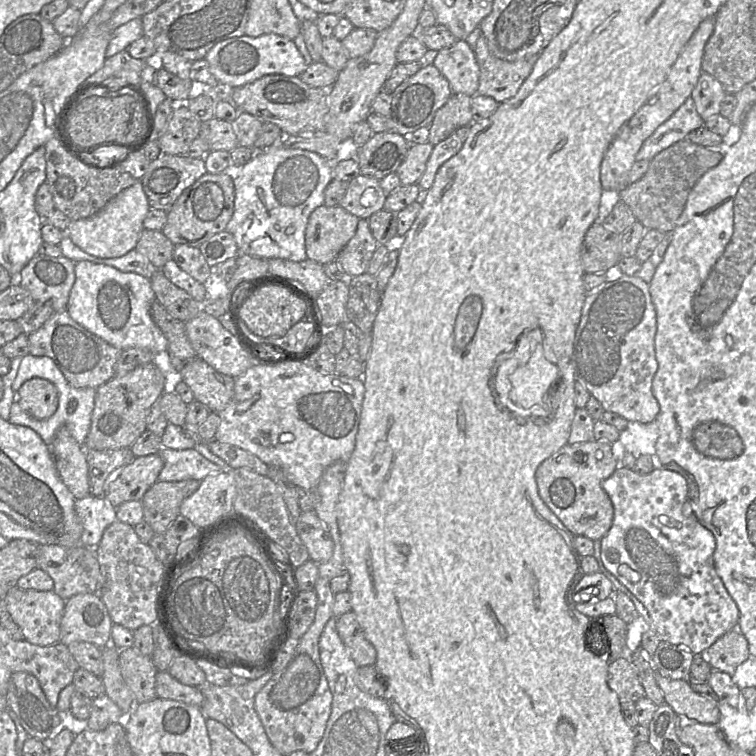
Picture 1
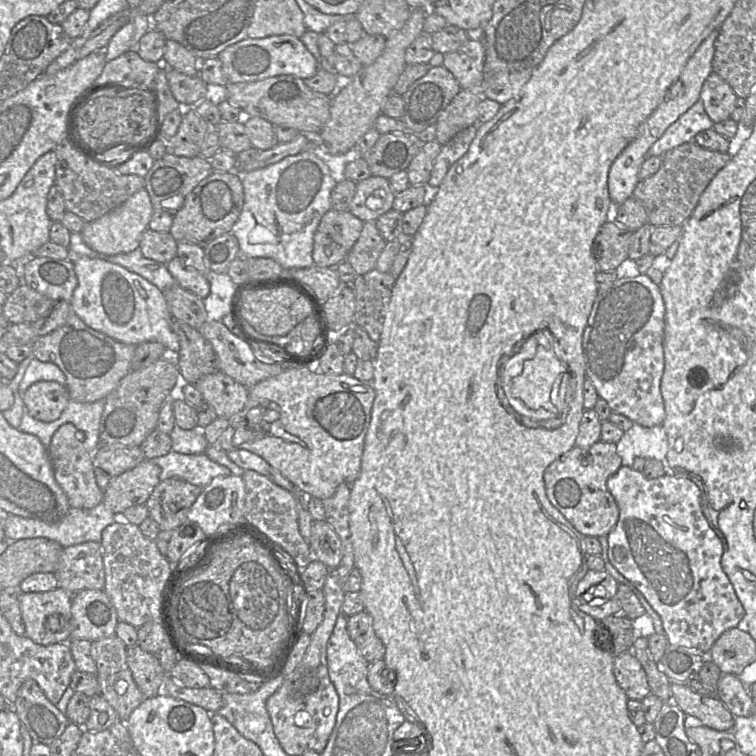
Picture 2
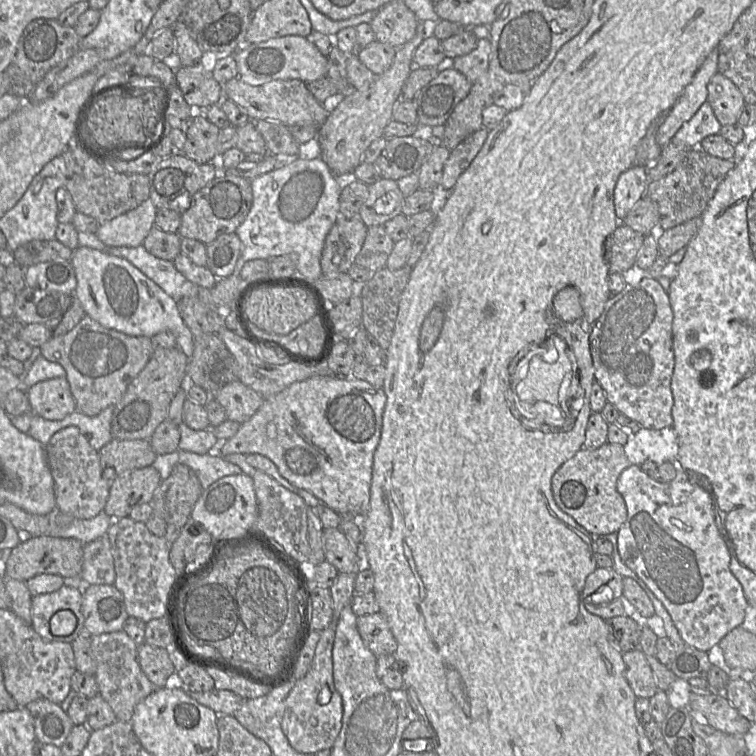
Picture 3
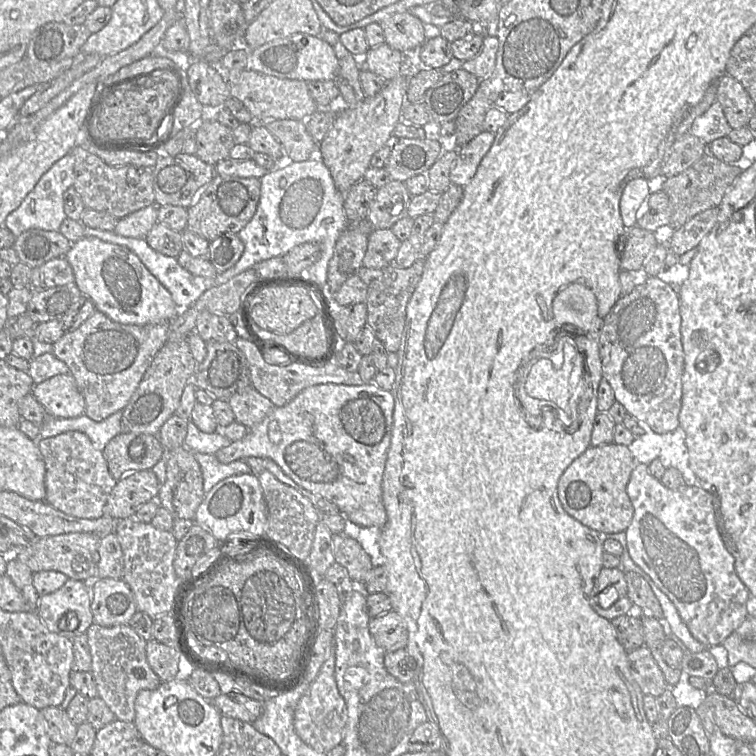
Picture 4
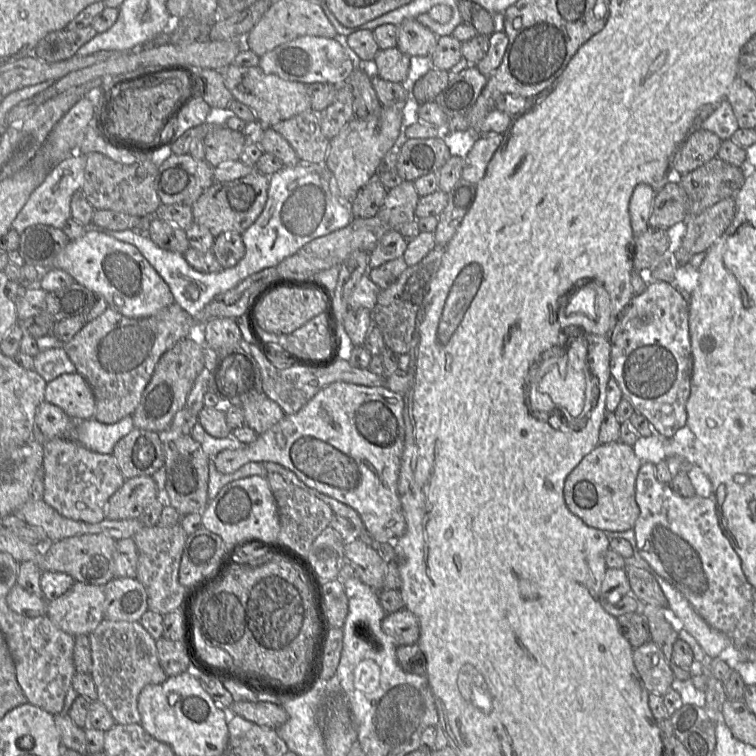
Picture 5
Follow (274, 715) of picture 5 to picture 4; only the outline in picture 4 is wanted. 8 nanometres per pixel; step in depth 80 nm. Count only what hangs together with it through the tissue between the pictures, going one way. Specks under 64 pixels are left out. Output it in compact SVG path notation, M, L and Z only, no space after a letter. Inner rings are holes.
M239 692L221 693L208 700L222 716L253 723L263 711L263 702L250 699Z

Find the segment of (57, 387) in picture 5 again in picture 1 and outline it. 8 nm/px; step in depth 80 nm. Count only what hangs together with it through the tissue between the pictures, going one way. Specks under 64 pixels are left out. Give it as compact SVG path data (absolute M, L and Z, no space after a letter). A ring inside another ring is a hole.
M31 378L18 390L17 402L30 417L45 420L56 412L59 394L56 386L49 380Z

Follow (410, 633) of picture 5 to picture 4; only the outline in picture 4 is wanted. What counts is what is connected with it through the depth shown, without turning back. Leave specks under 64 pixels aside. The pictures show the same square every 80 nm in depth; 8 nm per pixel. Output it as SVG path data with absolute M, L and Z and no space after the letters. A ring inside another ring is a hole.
M389 611L369 621L369 631L376 644L386 652L405 649L408 643L408 630L401 616Z

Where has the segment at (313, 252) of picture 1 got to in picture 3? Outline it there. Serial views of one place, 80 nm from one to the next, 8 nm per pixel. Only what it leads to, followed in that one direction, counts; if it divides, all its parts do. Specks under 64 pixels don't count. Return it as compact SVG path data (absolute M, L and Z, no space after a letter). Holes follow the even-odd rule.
M340 217L325 238L320 265L322 274L333 279L347 273L354 265L367 234L367 226L359 217Z

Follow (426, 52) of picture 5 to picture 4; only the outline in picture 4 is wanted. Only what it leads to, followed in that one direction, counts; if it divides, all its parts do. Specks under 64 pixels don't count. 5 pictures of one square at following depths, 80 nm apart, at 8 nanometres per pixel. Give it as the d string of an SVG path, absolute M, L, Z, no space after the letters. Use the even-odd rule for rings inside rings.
M410 12L393 14L384 19L379 25L384 32L385 44L401 53L420 49L427 40L423 23Z

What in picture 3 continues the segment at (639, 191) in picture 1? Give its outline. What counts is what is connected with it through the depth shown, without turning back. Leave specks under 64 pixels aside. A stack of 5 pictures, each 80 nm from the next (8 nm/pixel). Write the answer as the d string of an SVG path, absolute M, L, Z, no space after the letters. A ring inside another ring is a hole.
M691 148L671 173L649 181L644 197L651 199L657 205L661 229L670 229L699 217L713 198L718 185L734 167L733 160L709 155L700 148Z

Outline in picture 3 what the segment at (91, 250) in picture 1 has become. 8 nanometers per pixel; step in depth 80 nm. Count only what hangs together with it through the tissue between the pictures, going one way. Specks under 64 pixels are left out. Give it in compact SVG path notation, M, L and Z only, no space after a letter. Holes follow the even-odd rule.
M148 198L135 209L100 223L95 235L107 246L139 246L155 226L156 212L157 208Z

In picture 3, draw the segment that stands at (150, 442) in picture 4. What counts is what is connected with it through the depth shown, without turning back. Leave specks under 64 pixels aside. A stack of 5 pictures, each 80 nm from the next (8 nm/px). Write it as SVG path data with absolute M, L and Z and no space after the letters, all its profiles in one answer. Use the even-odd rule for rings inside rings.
M112 439L99 451L103 477L112 482L125 471L150 466L157 454L146 439Z

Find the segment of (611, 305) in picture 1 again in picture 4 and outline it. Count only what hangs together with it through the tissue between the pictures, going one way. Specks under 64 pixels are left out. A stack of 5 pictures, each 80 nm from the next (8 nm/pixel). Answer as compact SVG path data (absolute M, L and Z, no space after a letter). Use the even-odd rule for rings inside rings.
M649 276L630 294L618 299L603 319L596 340L603 378L612 387L615 400L657 434L678 428L684 372L678 291L659 278Z

